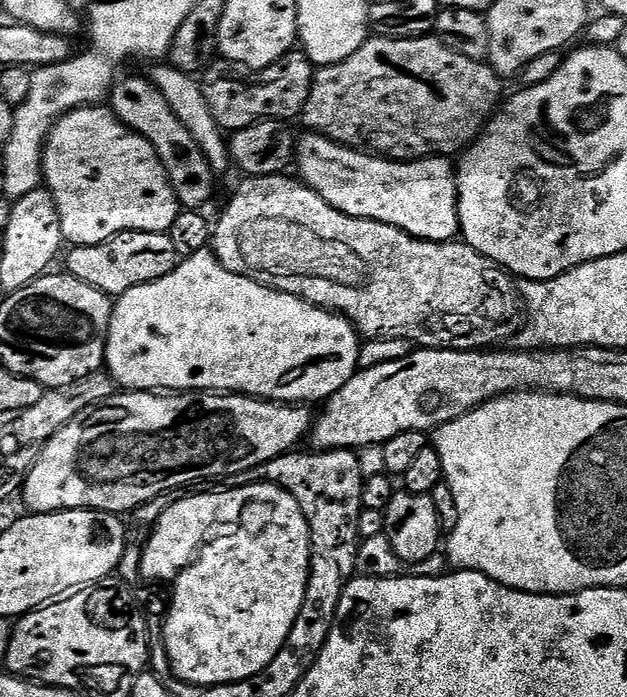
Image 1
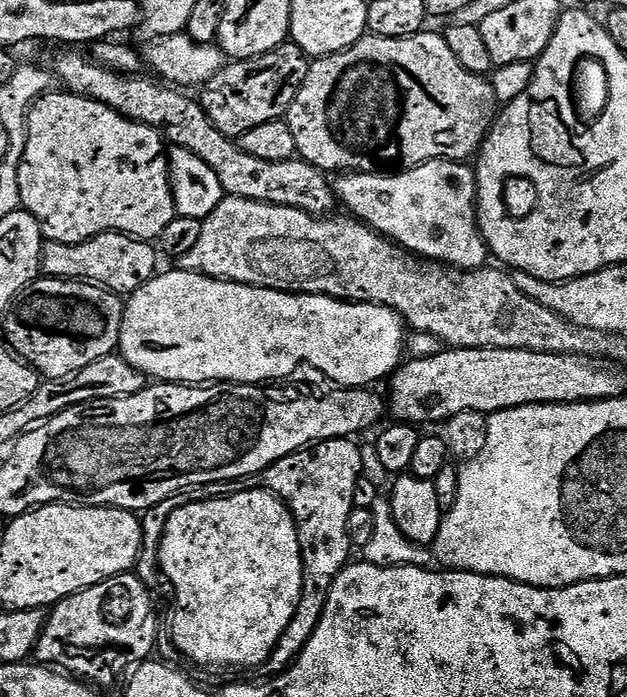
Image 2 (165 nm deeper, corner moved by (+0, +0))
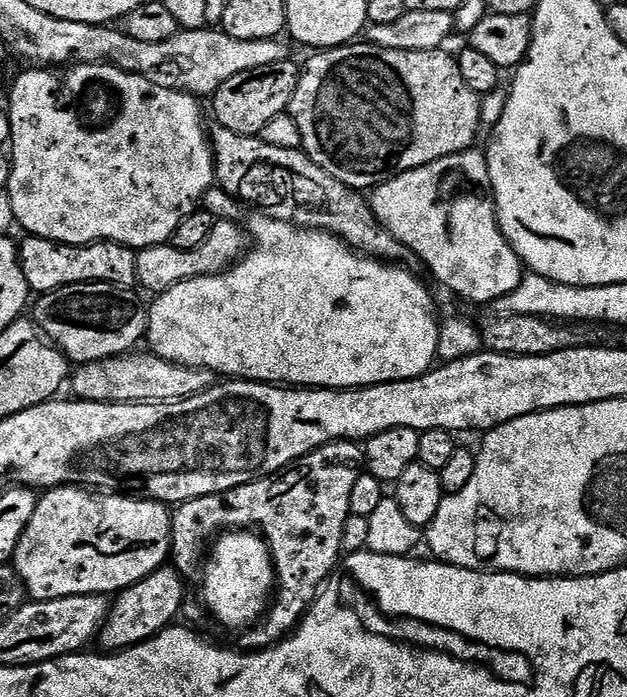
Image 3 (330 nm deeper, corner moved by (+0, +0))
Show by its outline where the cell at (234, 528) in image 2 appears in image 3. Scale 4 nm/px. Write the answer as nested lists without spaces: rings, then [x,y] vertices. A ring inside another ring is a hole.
[[[228,530],[215,537],[202,565],[203,576],[204,604],[224,628],[250,627],[267,610],[268,599],[274,596],[276,588],[276,567],[272,565],[272,551],[268,548],[268,541],[252,530]]]

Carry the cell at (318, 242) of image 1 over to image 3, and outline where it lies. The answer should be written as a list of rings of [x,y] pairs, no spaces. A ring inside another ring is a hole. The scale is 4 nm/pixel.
[[[217,219],[214,230],[210,230],[206,242],[202,242],[202,246],[194,246],[194,250],[178,250],[172,243],[159,244],[153,248],[142,248],[136,252],[136,282],[137,285],[151,294],[159,294],[170,290],[175,284],[181,284],[187,280],[194,278],[202,278],[203,276],[217,276],[220,272],[227,272],[233,264],[241,259],[244,248],[244,232],[238,225],[232,224],[231,219]]]

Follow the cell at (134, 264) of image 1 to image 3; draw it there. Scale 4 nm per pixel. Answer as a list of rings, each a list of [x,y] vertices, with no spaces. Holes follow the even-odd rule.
[[[25,235],[19,241],[20,265],[22,274],[26,274],[26,282],[33,293],[43,294],[65,288],[71,284],[117,284],[119,288],[135,289],[136,252],[124,244],[115,244],[109,240],[100,240],[96,244],[59,244],[41,236]]]

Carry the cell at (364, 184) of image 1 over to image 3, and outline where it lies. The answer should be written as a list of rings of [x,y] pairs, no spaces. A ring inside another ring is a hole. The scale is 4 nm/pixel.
[[[469,150],[459,152],[453,156],[442,158],[438,162],[430,162],[426,166],[422,166],[418,170],[410,170],[406,174],[398,174],[392,180],[387,180],[376,185],[370,192],[370,203],[374,214],[378,218],[378,222],[382,222],[382,226],[386,230],[390,230],[390,234],[394,234],[394,238],[398,238],[400,244],[404,244],[412,251],[413,257],[417,261],[421,260],[426,267],[432,271],[433,276],[452,291],[457,292],[464,300],[474,300],[478,304],[488,304],[499,302],[505,296],[509,296],[518,286],[518,282],[522,279],[522,265],[518,254],[510,246],[510,242],[502,234],[500,222],[496,218],[496,201],[492,198],[492,183],[490,182],[490,170],[488,169],[488,158],[483,151]]]

